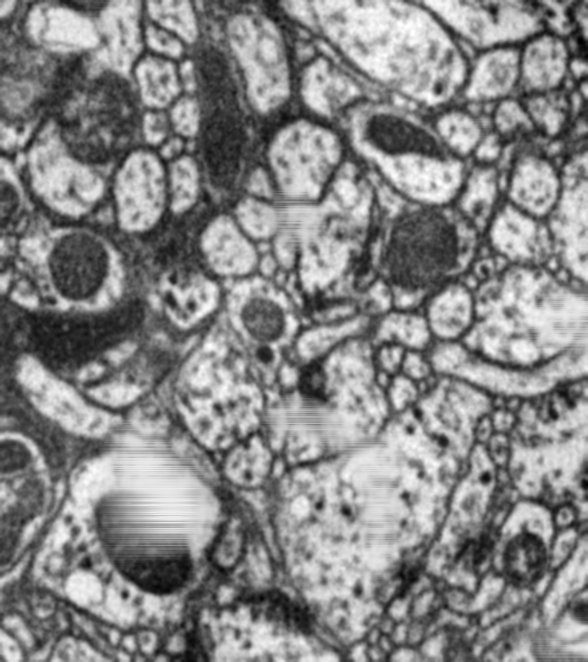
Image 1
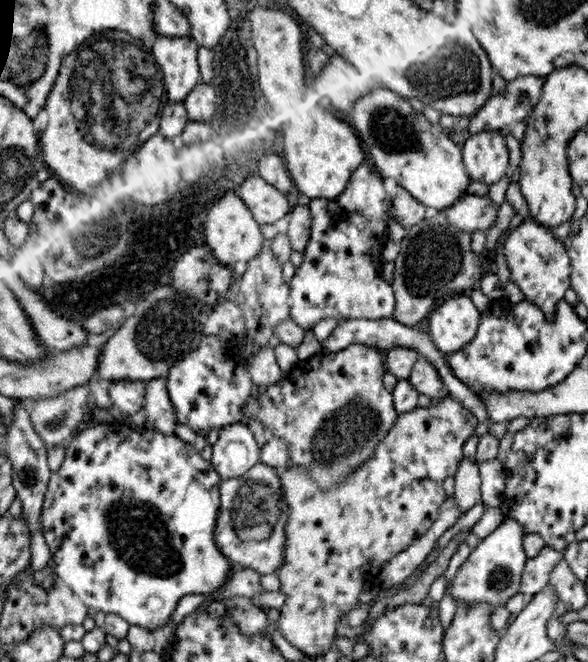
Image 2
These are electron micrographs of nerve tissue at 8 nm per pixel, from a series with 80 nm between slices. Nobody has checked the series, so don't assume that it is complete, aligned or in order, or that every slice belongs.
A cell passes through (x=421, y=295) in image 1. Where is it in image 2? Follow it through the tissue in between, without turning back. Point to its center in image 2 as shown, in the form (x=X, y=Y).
(x=433, y=258)

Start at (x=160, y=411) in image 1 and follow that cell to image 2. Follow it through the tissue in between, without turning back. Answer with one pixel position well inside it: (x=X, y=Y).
(x=127, y=397)

